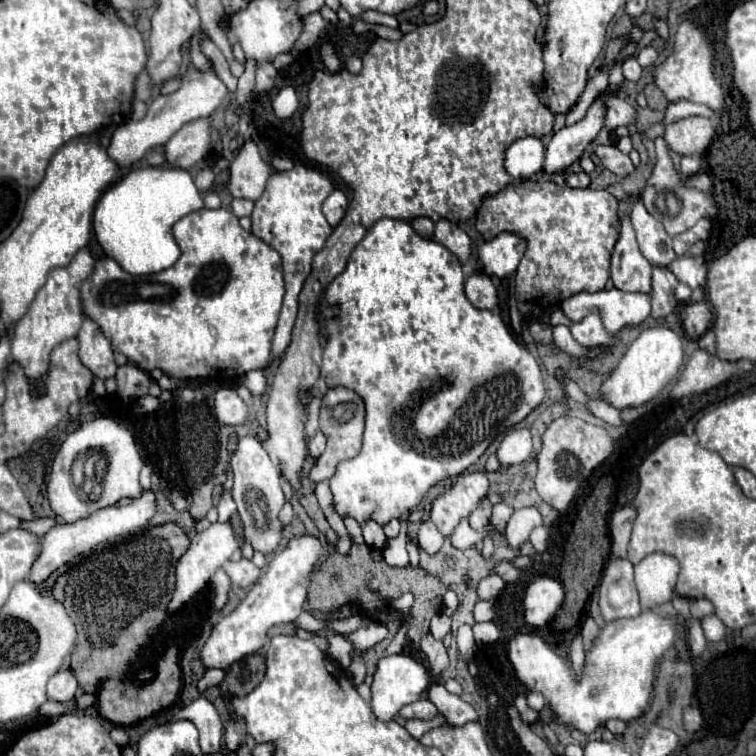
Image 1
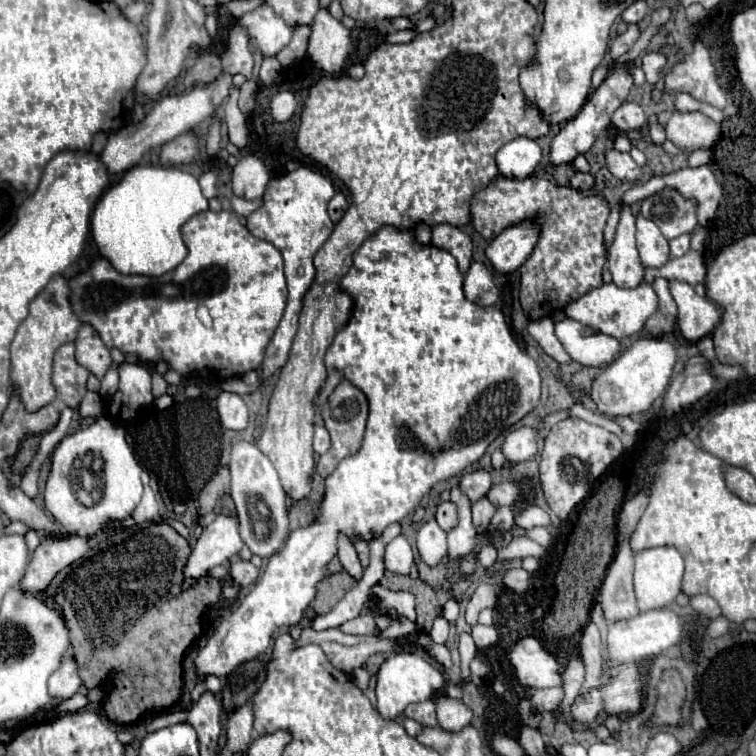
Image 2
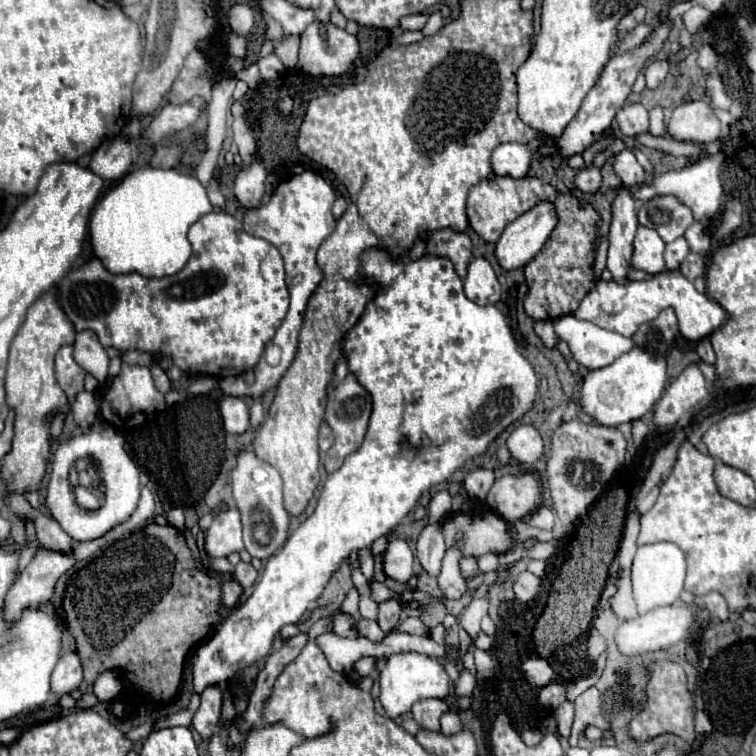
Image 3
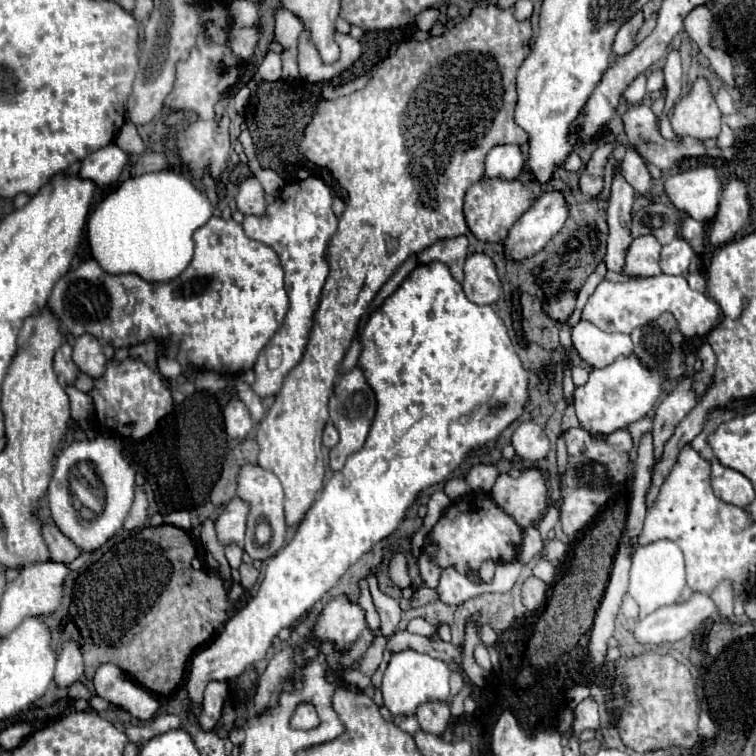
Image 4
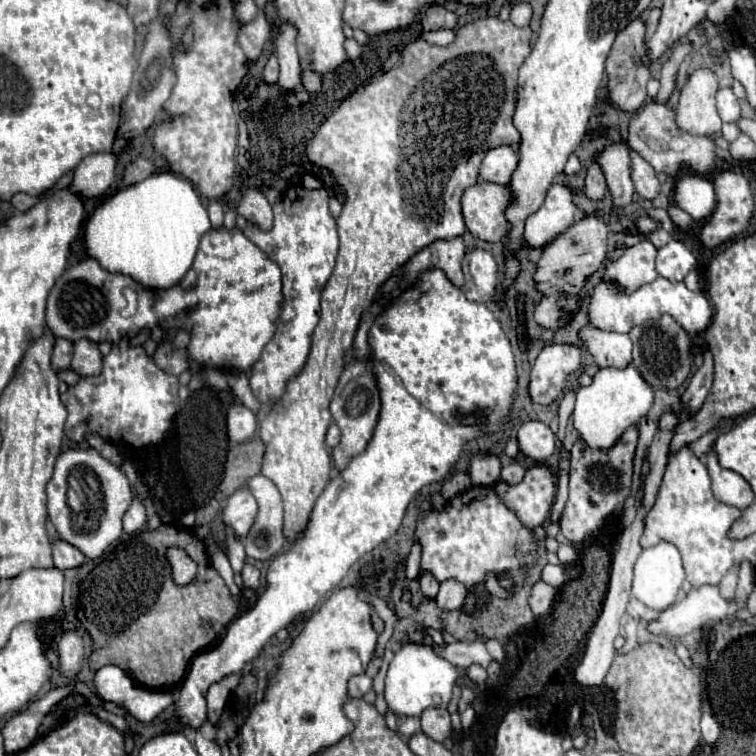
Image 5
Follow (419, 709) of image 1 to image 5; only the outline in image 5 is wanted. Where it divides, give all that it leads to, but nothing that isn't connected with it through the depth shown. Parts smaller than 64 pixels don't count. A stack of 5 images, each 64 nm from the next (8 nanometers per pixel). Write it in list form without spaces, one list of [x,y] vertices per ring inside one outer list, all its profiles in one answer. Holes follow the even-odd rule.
[[[428,708],[426,712],[422,712],[420,720],[422,720],[422,732],[432,740],[444,742],[452,734],[450,714],[444,708]]]

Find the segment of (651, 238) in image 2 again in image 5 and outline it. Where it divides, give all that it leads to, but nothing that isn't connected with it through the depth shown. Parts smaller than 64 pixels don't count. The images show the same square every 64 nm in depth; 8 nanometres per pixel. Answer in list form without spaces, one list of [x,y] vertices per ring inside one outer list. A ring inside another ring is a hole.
[[[638,242],[636,246],[628,248],[618,260],[606,266],[604,282],[614,284],[620,292],[634,292],[642,284],[648,284],[658,278],[654,270],[656,248],[650,242]]]

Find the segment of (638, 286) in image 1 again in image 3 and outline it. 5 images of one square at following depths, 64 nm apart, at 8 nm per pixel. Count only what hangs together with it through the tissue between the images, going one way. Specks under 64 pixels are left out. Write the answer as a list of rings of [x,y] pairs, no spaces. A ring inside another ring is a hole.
[[[618,186],[616,198],[612,202],[612,222],[610,222],[610,246],[608,246],[608,270],[616,282],[626,282],[626,274],[632,268],[632,240],[638,230],[634,198],[628,186]]]

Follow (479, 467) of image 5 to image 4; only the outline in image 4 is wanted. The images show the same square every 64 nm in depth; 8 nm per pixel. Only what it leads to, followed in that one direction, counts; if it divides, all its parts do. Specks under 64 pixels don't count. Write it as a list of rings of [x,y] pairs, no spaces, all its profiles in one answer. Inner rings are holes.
[[[474,464],[466,476],[474,492],[490,492],[496,478],[498,478],[496,464]]]

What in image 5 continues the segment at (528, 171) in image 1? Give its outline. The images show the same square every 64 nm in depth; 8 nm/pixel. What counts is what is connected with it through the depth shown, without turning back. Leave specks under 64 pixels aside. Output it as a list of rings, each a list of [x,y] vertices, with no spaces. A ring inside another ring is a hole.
[[[498,146],[486,152],[480,166],[480,178],[494,184],[508,184],[516,166],[518,152],[512,146]]]

